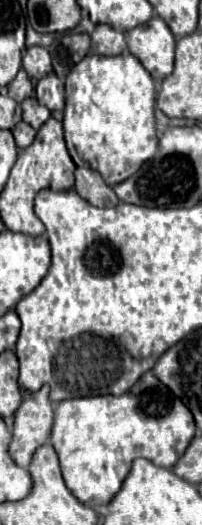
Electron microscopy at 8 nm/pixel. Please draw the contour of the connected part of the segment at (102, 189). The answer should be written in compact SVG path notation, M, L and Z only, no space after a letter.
M86 167L76 169L74 189L80 197L84 197L88 203L92 203L96 207L114 207L114 205L118 205L118 197L112 191L112 187L108 187L102 181L102 177L92 169L86 169Z

